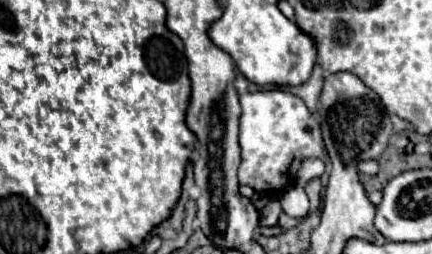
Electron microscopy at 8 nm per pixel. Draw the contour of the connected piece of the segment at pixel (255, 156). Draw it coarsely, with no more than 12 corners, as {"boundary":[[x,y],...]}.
{"boundary":[[289,90],[239,98],[239,182],[281,192],[325,152]]}

